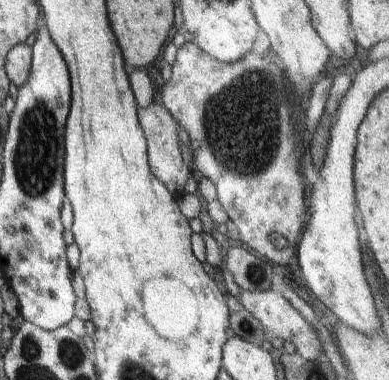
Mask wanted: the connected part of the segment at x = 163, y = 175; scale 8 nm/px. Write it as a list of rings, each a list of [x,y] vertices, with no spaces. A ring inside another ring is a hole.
[[[154,101],[148,104],[148,107],[138,106],[138,121],[146,138],[148,163],[152,175],[160,183],[164,183],[176,199],[179,198],[185,194],[184,185],[191,177],[191,171],[180,154],[177,121],[162,104],[156,104]]]

